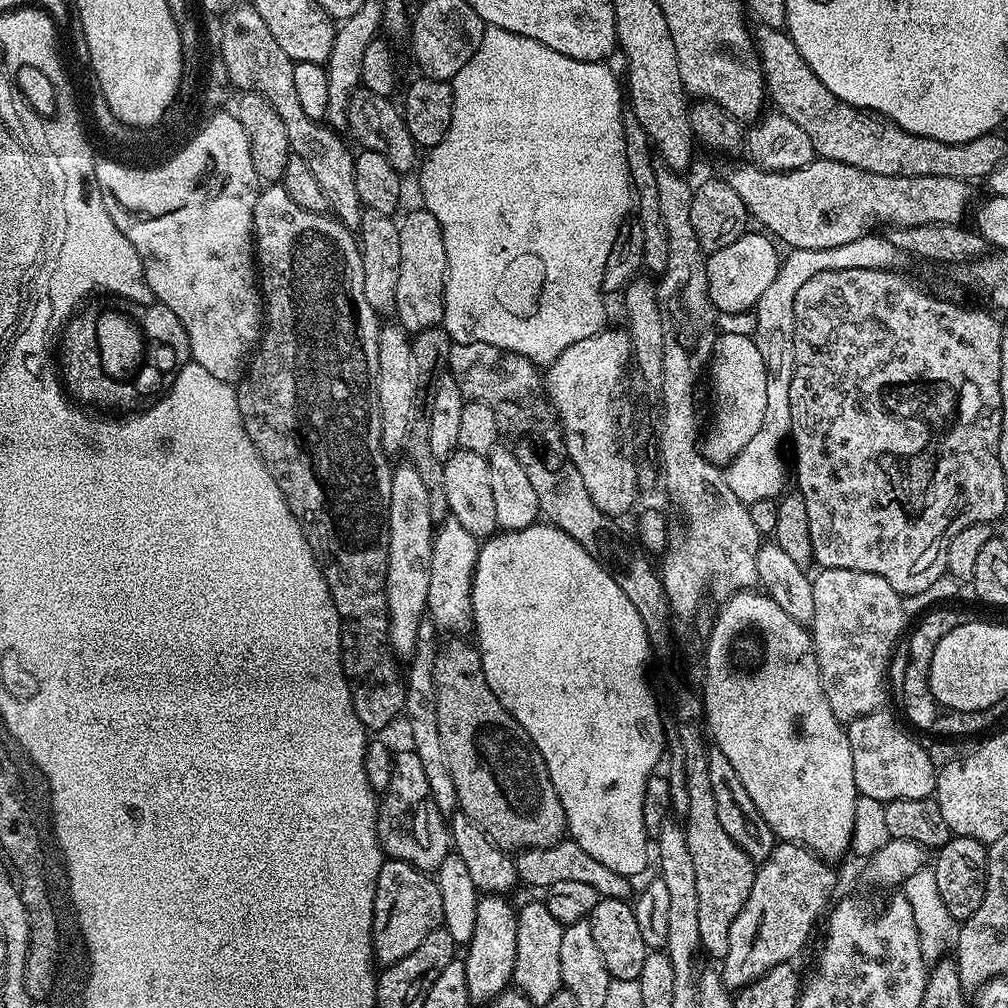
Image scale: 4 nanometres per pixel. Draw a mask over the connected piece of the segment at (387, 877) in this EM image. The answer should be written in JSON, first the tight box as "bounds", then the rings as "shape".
{"bounds":[372,859,444,966],"shape":[[[385,859],[382,870],[378,870],[378,886],[374,890],[374,922],[372,923],[372,950],[375,959],[387,966],[406,958],[435,928],[444,922],[442,894],[435,879],[422,869],[416,869],[410,862]]]}

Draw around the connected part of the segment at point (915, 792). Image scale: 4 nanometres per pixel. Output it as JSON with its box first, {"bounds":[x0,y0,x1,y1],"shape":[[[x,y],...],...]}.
{"bounds":[846,710,937,802],"shape":[[[877,710],[851,721],[846,728],[850,742],[850,754],[854,754],[854,782],[859,795],[881,802],[902,798],[929,798],[936,791],[937,765],[932,765],[928,752],[912,736],[907,736],[896,725],[888,710]]]}

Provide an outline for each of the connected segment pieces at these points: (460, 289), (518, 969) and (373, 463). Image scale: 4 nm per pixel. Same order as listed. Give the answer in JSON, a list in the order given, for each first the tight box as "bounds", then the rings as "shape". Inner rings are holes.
[{"bounds":[418,27,634,362],"shape":[[[485,27],[482,34],[482,42],[478,50],[458,70],[458,74],[450,82],[452,93],[454,94],[454,114],[450,118],[450,130],[446,130],[446,138],[438,142],[427,153],[426,159],[419,165],[418,177],[420,176],[420,196],[423,207],[428,209],[434,218],[438,218],[438,226],[442,226],[442,238],[446,242],[446,262],[448,263],[448,281],[444,287],[444,322],[443,329],[448,333],[453,344],[465,344],[466,342],[486,342],[490,346],[498,346],[502,350],[510,350],[514,354],[522,354],[527,360],[533,362],[550,362],[566,350],[566,346],[574,346],[574,342],[582,342],[582,338],[590,338],[595,332],[601,331],[605,327],[604,304],[600,301],[602,289],[604,287],[604,267],[606,266],[606,257],[610,255],[610,246],[614,246],[614,238],[618,238],[618,230],[624,225],[624,221],[629,219],[631,209],[634,204],[634,189],[632,179],[626,166],[626,138],[624,137],[624,112],[620,108],[620,96],[622,100],[622,84],[616,81],[614,73],[608,69],[609,65],[604,62],[591,64],[582,62],[574,58],[566,58],[566,54],[558,54],[558,50],[550,50],[550,46],[542,46],[542,42],[534,42],[534,38],[526,38],[522,34],[514,34],[510,30],[501,28]]]},{"bounds":[512,899,564,1006],"shape":[[[543,899],[532,900],[525,908],[521,907],[516,913],[516,921],[518,922],[518,954],[514,958],[512,984],[515,991],[523,994],[532,1005],[542,1006],[546,1002],[550,1002],[550,998],[554,998],[554,994],[561,991],[562,988],[560,982],[562,978],[560,947],[562,947],[564,925],[558,922],[558,918],[554,918],[554,914],[550,914],[547,903]]]},{"bounds":[235,182,406,682],"shape":[[[272,182],[261,191],[260,197],[256,199],[254,206],[254,222],[252,223],[252,230],[254,233],[254,255],[258,261],[258,283],[262,293],[263,303],[266,305],[266,327],[263,329],[260,343],[242,377],[242,379],[235,385],[236,401],[238,402],[238,410],[244,419],[245,430],[249,434],[249,438],[253,440],[254,446],[257,448],[258,454],[264,460],[264,464],[270,470],[270,474],[274,478],[274,482],[278,482],[278,486],[282,493],[288,495],[288,500],[291,501],[292,508],[295,509],[296,516],[300,517],[303,521],[304,528],[307,529],[308,538],[312,540],[315,545],[316,553],[319,553],[319,560],[323,561],[323,568],[327,571],[324,573],[326,582],[330,586],[330,594],[334,598],[334,606],[338,610],[338,618],[340,619],[341,637],[350,640],[351,647],[364,651],[364,660],[357,661],[354,668],[367,668],[370,662],[376,665],[376,675],[382,674],[386,682],[391,682],[392,678],[406,678],[402,668],[398,665],[398,659],[392,651],[391,639],[388,636],[388,606],[387,606],[387,578],[386,566],[388,565],[388,511],[390,510],[390,482],[392,481],[393,465],[388,464],[390,460],[389,453],[384,451],[384,444],[382,442],[382,422],[378,414],[378,402],[376,401],[376,379],[378,378],[378,338],[380,337],[380,329],[382,327],[381,321],[378,319],[378,313],[370,306],[370,302],[366,302],[366,290],[362,283],[362,258],[360,257],[360,246],[357,237],[354,235],[353,229],[347,228],[344,224],[340,223],[335,216],[325,214],[323,212],[311,212],[302,206],[298,206],[298,202],[294,202],[294,198],[290,198],[290,194],[286,194],[283,183]]]}]

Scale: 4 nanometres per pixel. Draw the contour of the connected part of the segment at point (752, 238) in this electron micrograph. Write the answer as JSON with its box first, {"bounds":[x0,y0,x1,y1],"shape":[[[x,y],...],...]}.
{"bounds":[706,230,782,313],"shape":[[[749,230],[730,242],[730,246],[722,246],[722,250],[707,257],[706,282],[717,313],[747,312],[755,307],[779,272],[782,256],[776,253],[775,247],[777,245],[771,235],[760,230]]]}

